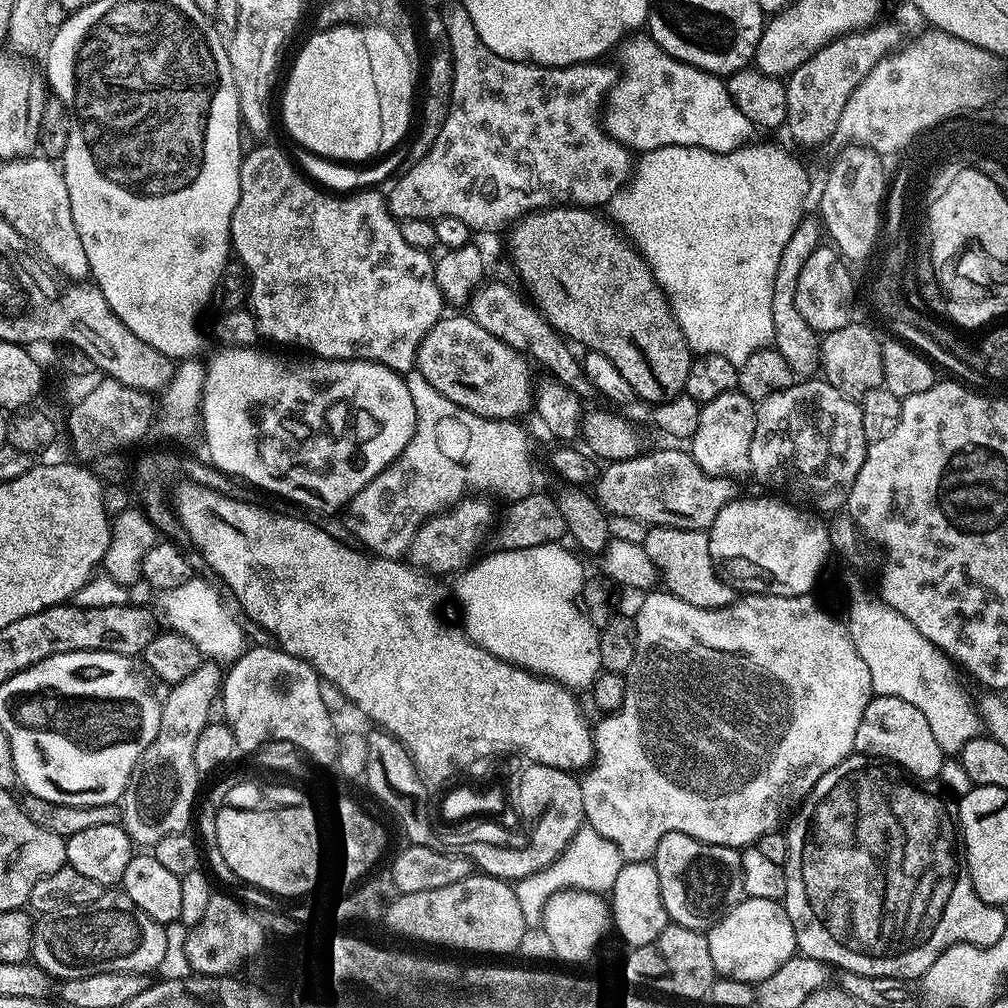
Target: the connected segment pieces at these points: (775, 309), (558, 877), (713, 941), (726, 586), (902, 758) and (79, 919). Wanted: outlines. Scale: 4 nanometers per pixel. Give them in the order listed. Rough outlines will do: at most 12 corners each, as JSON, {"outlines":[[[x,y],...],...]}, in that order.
{"outlines":[[[800,219],[774,274],[774,347],[798,378],[821,371],[821,337],[798,314],[802,262],[821,221]],[[581,826],[545,868],[515,881],[525,921],[562,888],[611,893],[625,863]],[[745,898],[706,935],[717,973],[753,986],[798,952],[778,900]],[[652,526],[643,546],[663,587],[725,608],[733,585],[707,531]],[[873,695],[858,722],[861,756],[935,781],[946,759],[926,717]],[[122,890],[43,913],[31,959],[57,981],[152,971],[165,925]]]}

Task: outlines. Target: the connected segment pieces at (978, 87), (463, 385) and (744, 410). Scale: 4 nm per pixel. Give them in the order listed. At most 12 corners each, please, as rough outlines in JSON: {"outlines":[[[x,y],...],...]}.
{"outlines":[[[927,31],[882,57],[836,127],[884,158],[997,89],[1001,57]],[[448,314],[416,351],[438,394],[491,420],[533,407],[521,353]],[[756,404],[703,405],[690,451],[706,474],[748,476]]]}

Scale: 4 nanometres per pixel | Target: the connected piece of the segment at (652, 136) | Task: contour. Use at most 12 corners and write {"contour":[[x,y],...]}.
{"contour":[[647,34],[619,45],[602,127],[643,154],[732,152],[754,125],[721,77]]}

